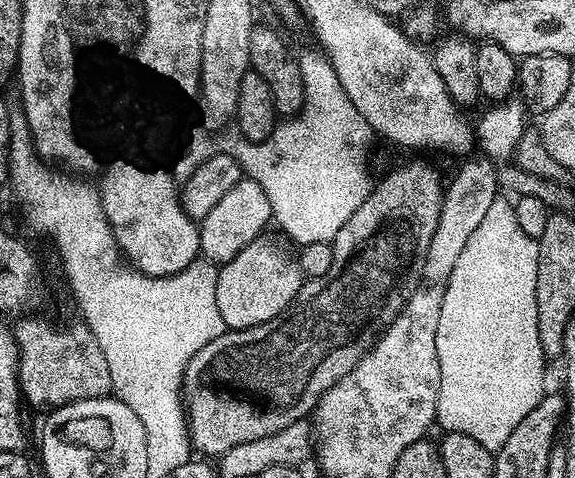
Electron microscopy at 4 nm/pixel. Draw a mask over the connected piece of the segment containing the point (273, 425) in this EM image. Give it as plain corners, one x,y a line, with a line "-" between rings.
407,163
404,167
389,172
380,183
378,180
372,186
371,194
365,197
365,201
359,206
357,213
353,213
353,217
349,217
349,221
345,221
345,225
341,225
337,237
331,243
333,265
329,269
329,273
325,273
325,277
320,279
306,280
299,288
298,296
291,304
289,313
278,315
273,317
273,321
249,329
224,330
221,337
209,341
209,345
202,347
191,358
183,374
182,393
187,412
187,433
191,436
192,448
200,456
224,455
226,451
233,449
233,445
245,445
245,441
258,441
261,437
273,437
273,433
281,433
281,429
289,429
289,425
306,420
319,404
320,397
333,385
337,385
337,381
341,381
341,377
345,377
345,373
349,373
349,369
353,369
353,365
357,365
357,361
361,361
361,357
365,357
365,353
374,347
379,336
398,317
403,306
409,301
409,297
420,285
425,257
429,253
429,241
433,241
433,233
437,229
437,221
441,217
444,190
445,179
442,179
427,163

